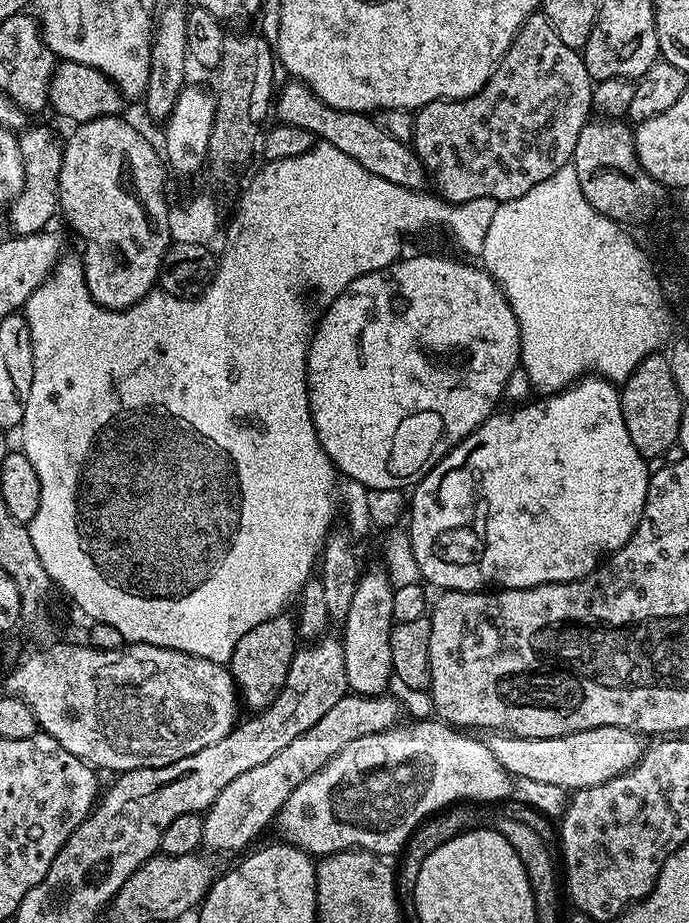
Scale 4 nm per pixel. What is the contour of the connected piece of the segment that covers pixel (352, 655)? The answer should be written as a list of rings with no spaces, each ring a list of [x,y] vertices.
[[[365,571],[354,590],[350,612],[342,622],[344,661],[349,689],[357,696],[383,696],[389,691],[388,680],[393,679],[390,658],[392,632],[392,594],[394,587],[385,571]]]

